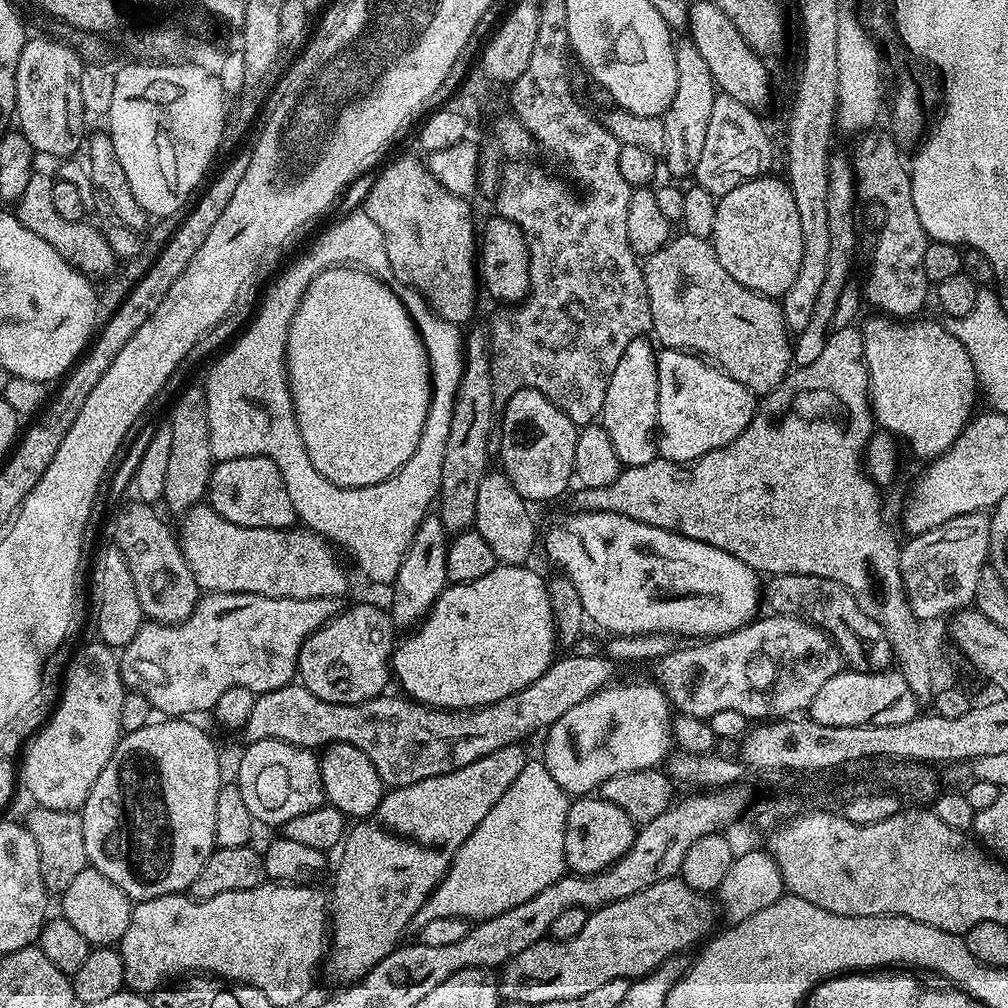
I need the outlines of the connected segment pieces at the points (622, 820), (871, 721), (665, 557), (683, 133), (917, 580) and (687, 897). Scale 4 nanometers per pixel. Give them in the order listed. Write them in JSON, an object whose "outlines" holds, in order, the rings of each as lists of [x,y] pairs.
{"outlines":[[[[592,794],[573,799],[568,805],[566,818],[564,863],[567,871],[577,876],[589,876],[606,870],[630,850],[637,831],[637,825],[633,824],[626,810],[618,810],[618,806]]],[[[841,670],[817,690],[806,712],[814,722],[822,726],[894,726],[894,722],[910,722],[910,718],[918,715],[916,707],[918,701],[914,690],[906,686],[906,678],[899,670]]],[[[579,510],[571,513],[573,516],[565,518],[561,524],[556,524],[548,533],[542,536],[542,552],[548,555],[548,560],[552,564],[557,564],[557,569],[562,570],[563,575],[574,582],[578,590],[578,598],[582,598],[584,615],[589,621],[592,620],[600,628],[605,628],[608,634],[618,636],[636,636],[650,634],[651,632],[672,632],[676,636],[689,638],[711,638],[713,636],[724,636],[728,632],[736,632],[743,628],[745,624],[752,623],[757,619],[762,608],[762,580],[761,577],[746,562],[734,558],[734,554],[726,554],[726,550],[718,550],[706,542],[698,542],[694,538],[686,538],[677,532],[662,530],[658,526],[650,526],[646,522],[638,522],[629,516],[614,514],[613,512],[581,512]]],[[[690,38],[675,41],[676,53],[674,62],[678,66],[678,90],[674,90],[674,102],[664,111],[664,156],[662,152],[662,168],[672,176],[691,177],[698,166],[698,157],[702,154],[702,145],[706,142],[706,126],[710,123],[710,106],[714,106],[714,98],[718,89],[710,74],[710,66],[698,54],[698,46],[694,46]]],[[[987,511],[967,512],[942,522],[934,530],[903,541],[900,549],[900,573],[910,610],[921,622],[947,617],[967,609],[976,599],[978,574],[989,563],[990,526],[992,517]]],[[[673,878],[654,886],[646,886],[646,890],[630,894],[630,898],[622,898],[595,909],[589,915],[586,926],[582,926],[582,934],[569,940],[545,938],[522,950],[522,954],[509,960],[499,973],[500,995],[504,1000],[517,1000],[530,1006],[539,1006],[542,1002],[558,1002],[558,998],[578,998],[578,994],[587,994],[614,978],[628,980],[646,976],[665,960],[671,960],[677,954],[684,954],[680,952],[687,948],[695,949],[701,942],[707,941],[717,927],[716,912],[718,916],[713,897],[695,892],[685,880]]]]}

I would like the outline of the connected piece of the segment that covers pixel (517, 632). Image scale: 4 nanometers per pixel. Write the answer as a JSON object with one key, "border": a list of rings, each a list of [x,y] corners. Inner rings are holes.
{"border":[[[500,564],[494,570],[490,570],[490,574],[485,574],[483,578],[474,578],[474,582],[449,584],[444,589],[444,593],[434,602],[434,606],[428,611],[427,616],[409,635],[413,636],[409,640],[402,641],[403,639],[401,639],[393,647],[390,672],[395,683],[396,680],[400,683],[401,690],[399,689],[399,691],[405,697],[415,700],[417,704],[427,704],[430,708],[480,708],[483,704],[498,702],[498,698],[506,698],[506,694],[518,694],[518,690],[522,690],[526,686],[530,686],[530,682],[542,678],[542,674],[551,666],[554,659],[555,653],[553,652],[556,651],[555,628],[545,577],[540,577],[538,573],[531,572],[530,569],[531,567],[519,564]]]}

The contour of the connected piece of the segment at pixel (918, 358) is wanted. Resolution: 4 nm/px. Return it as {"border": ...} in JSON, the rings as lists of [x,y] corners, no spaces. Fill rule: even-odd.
{"border":[[[872,314],[865,324],[862,324],[862,335],[864,338],[864,365],[868,371],[868,398],[872,405],[872,419],[883,431],[891,434],[897,441],[908,443],[908,448],[916,456],[921,456],[924,462],[931,461],[933,458],[943,454],[956,439],[964,432],[964,426],[972,419],[976,404],[976,396],[978,400],[978,385],[976,382],[976,371],[972,365],[972,359],[962,346],[962,342],[958,342],[958,338],[954,338],[954,334],[950,334],[950,330],[943,323],[939,324],[936,320],[920,320],[924,318],[893,318],[883,314]]]}

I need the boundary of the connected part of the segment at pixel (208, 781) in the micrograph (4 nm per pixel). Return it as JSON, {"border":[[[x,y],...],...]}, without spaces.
{"border":[[[160,718],[142,730],[123,733],[79,813],[89,865],[106,874],[133,902],[171,892],[187,893],[216,848],[214,806],[222,783],[220,756],[215,742],[192,722],[188,718]]]}

